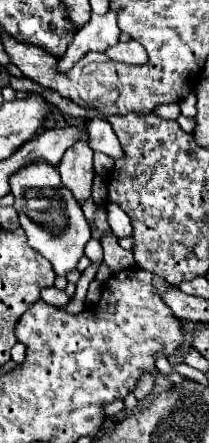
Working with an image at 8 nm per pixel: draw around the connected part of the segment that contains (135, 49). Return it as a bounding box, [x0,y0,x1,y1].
[106,40,148,64]

